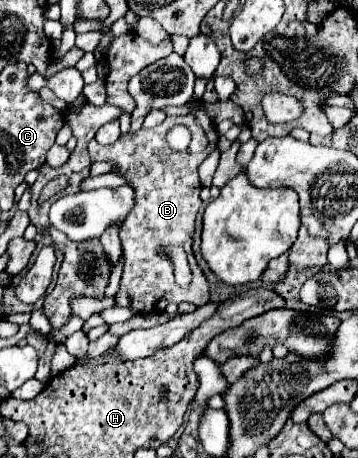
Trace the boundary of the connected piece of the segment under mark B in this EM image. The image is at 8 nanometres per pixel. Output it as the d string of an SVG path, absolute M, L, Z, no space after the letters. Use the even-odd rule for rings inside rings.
M196 107L190 115L184 115L184 117L168 117L162 125L158 125L154 129L140 129L140 131L136 131L132 135L124 133L114 145L98 145L95 139L89 142L88 149L91 160L116 163L118 165L118 173L128 179L128 185L134 187L134 193L136 193L136 205L130 211L130 215L126 217L126 221L122 225L122 233L120 233L120 241L122 241L122 249L124 249L124 257L126 257L122 283L120 283L120 289L116 293L116 299L118 299L120 307L130 307L136 313L154 313L158 309L164 309L164 305L168 305L168 303L188 301L188 303L194 303L194 305L200 307L200 305L204 305L208 301L208 297L210 297L208 281L206 281L204 273L200 271L200 267L198 267L198 263L196 263L196 259L192 255L192 235L194 235L194 219L196 219L196 213L198 213L198 209L202 205L202 201L200 201L202 185L200 185L200 179L198 179L198 167L216 145L218 145L218 135L216 135L214 123L206 115L206 111L200 109L200 107ZM172 123L182 123L182 125L186 125L190 129L192 141L190 141L186 151L168 149L166 133L170 131ZM158 245L182 245L184 247L184 251L188 255L188 261L190 261L192 275L194 275L192 283L188 287L178 287L176 285L172 263L170 261L162 261L160 257L156 257L156 247Z

